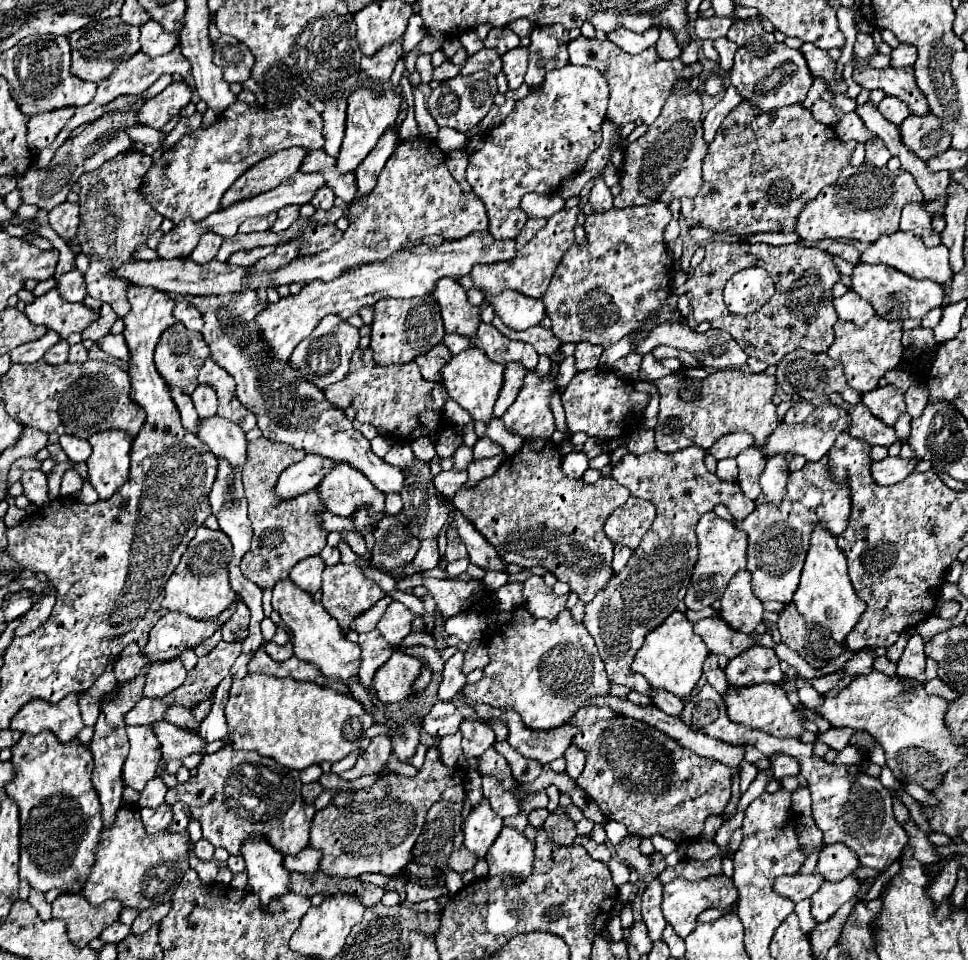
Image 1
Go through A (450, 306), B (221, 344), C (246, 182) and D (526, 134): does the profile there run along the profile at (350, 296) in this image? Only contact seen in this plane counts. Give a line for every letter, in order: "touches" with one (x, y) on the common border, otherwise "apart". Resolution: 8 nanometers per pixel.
A: touches (441, 278)
B: touches (259, 329)
C: apart
D: touches (499, 238)

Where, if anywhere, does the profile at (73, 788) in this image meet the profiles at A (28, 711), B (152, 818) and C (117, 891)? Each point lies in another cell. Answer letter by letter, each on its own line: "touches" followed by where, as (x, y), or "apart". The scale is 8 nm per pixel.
A: touches (51, 733)
B: apart
C: touches (93, 860)

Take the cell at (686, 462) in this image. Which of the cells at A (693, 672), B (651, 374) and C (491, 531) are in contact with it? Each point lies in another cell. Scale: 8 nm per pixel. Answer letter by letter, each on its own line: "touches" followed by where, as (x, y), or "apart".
A: touches (640, 648)
B: apart
C: touches (619, 483)

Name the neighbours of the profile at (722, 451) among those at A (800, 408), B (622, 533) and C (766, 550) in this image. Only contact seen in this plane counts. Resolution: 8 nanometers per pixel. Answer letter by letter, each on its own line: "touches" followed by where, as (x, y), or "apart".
A: apart
B: apart
C: apart

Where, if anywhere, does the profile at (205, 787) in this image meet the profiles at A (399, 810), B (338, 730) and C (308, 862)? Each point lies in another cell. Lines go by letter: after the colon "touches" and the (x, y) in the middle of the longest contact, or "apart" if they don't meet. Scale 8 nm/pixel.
A: touches (309, 828)
B: touches (264, 756)
C: touches (297, 852)

